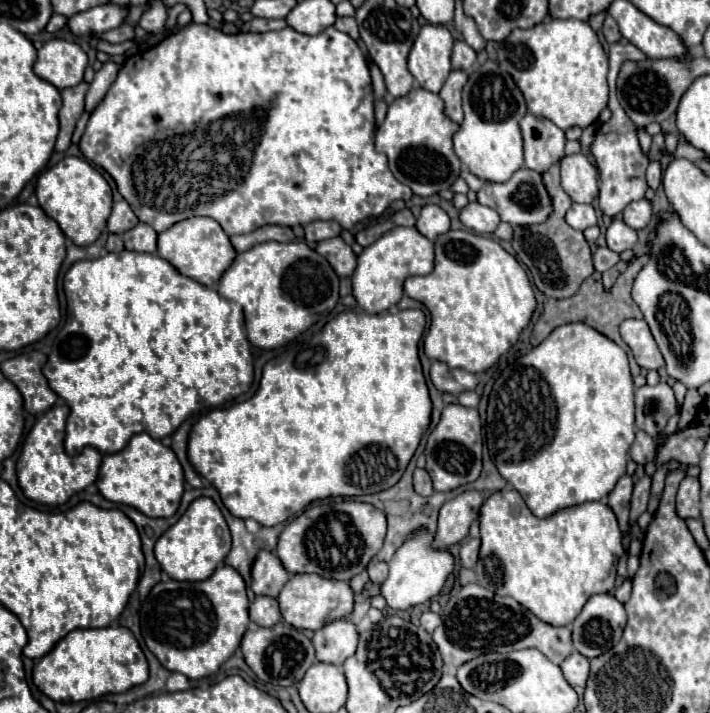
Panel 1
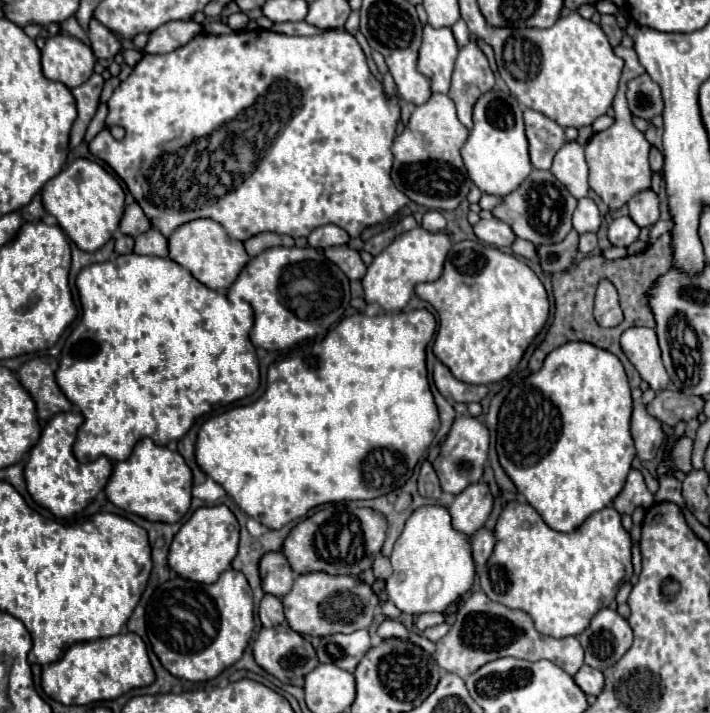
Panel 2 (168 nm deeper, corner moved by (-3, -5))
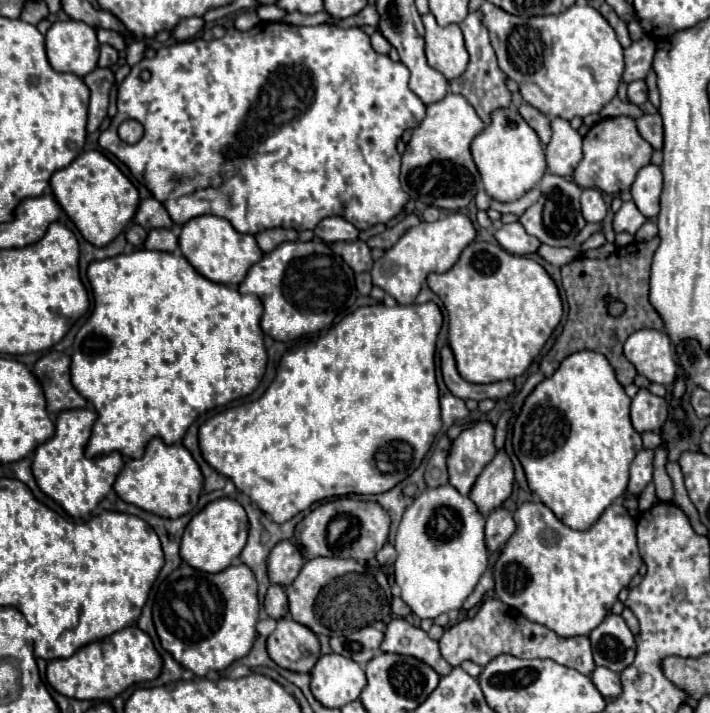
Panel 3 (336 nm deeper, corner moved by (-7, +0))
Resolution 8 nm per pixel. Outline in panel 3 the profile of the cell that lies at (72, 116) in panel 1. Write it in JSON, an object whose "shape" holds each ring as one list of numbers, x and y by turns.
{"shape":[[96,67,92,73,88,73,84,77,84,81,90,87,88,133,94,133,108,113,108,99,110,99,110,89,112,89,112,83,114,83,114,71]]}

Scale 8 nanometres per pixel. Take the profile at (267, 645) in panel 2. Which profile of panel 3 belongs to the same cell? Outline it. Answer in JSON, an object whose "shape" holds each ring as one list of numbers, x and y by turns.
{"shape":[[282,617,278,621,278,627,276,631,268,637,268,653,270,657,284,669,290,669,290,671,298,671,298,673,310,673,314,663,318,661,320,657,320,641,316,639,316,635,312,633,312,629,308,629,306,625,300,625,296,623,292,617]]}

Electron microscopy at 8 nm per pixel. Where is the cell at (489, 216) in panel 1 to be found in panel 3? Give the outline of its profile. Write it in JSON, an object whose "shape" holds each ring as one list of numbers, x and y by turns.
{"shape":[[520,223,504,225,502,229,498,229,494,233,494,237,502,245,502,249,506,249,508,253,514,253,514,255,532,255,540,247,540,241,536,237,528,235]]}

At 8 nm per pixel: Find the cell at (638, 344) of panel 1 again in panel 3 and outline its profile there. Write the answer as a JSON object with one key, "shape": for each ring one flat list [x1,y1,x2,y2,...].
{"shape":[[640,329,624,343,624,357,652,383,670,385,676,377,674,345,668,335,654,329]]}

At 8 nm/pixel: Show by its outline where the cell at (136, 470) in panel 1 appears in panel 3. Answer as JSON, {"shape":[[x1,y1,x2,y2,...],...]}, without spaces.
{"shape":[[154,437,140,459,126,461,114,483,114,491,126,503,132,503,160,517,176,519,190,513,196,507,202,485,204,485,202,471,194,457,190,455,190,451,184,445,166,445,162,439]]}

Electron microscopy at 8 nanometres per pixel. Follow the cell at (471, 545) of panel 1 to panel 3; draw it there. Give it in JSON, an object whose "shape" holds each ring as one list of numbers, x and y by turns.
{"shape":[[504,507,494,509,486,519,486,545,490,551,500,549,508,537,514,533,516,523,512,519,512,513]]}

